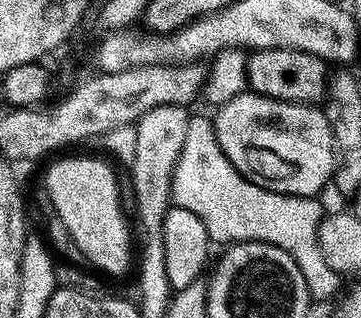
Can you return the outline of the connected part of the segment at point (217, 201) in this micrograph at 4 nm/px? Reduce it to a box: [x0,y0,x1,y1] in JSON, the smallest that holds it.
[171,116,340,301]

